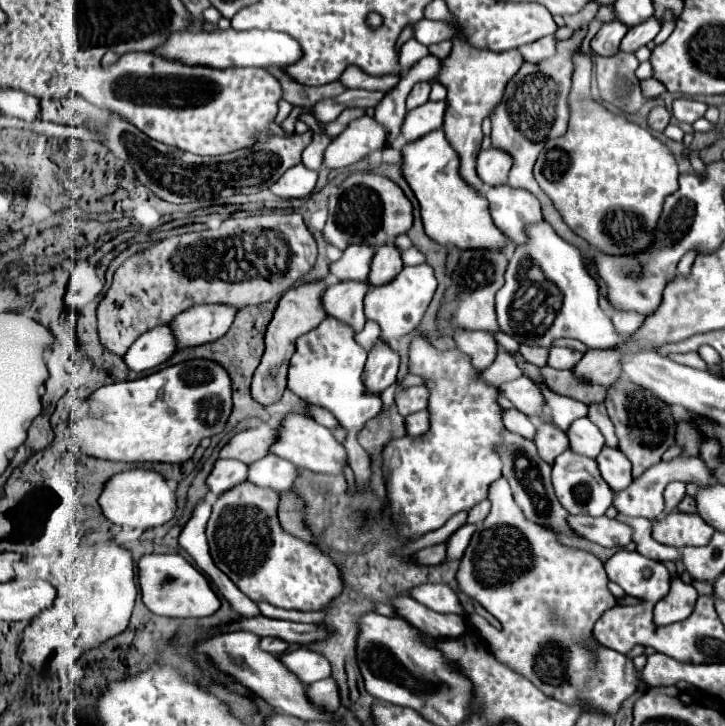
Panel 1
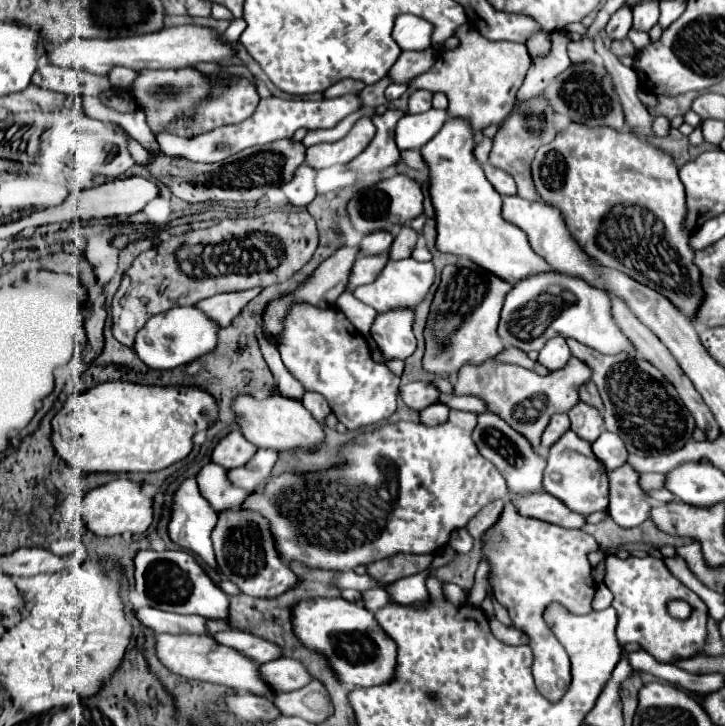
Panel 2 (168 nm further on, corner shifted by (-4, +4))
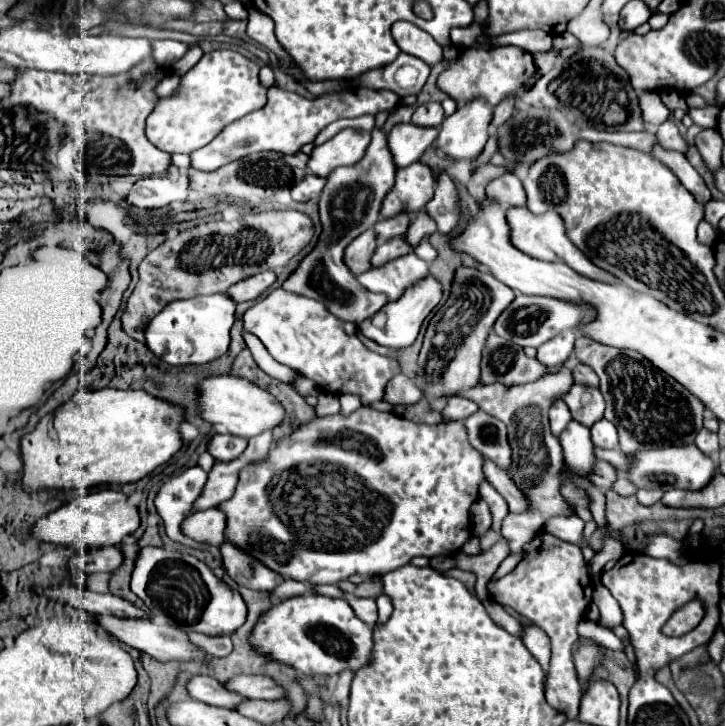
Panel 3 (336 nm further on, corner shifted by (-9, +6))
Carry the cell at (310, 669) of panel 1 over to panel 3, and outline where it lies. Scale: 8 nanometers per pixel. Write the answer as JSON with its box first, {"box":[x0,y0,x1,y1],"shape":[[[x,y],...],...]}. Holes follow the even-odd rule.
{"box":[224,676,284,700],"shape":[[[234,676],[224,686],[248,700],[278,700],[284,696],[284,690],[268,676]]]}

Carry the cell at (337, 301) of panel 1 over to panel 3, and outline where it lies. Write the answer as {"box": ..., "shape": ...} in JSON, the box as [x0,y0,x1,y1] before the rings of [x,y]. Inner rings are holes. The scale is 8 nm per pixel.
{"box":[372,238,412,266],"shape":[[[392,238],[384,244],[380,244],[372,256],[372,266],[380,266],[380,264],[386,264],[394,258],[400,258],[404,254],[412,252],[412,246],[406,242],[406,238]]]}

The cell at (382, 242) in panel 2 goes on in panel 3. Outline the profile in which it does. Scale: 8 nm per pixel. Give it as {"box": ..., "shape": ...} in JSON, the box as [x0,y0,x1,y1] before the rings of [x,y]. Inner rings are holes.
{"box":[374,212,410,244],"shape":[[[404,212],[404,214],[396,214],[392,218],[382,218],[374,224],[374,230],[376,230],[376,240],[378,244],[382,244],[384,240],[390,240],[394,236],[404,236],[406,230],[408,230],[408,224],[410,224],[410,214]]]}

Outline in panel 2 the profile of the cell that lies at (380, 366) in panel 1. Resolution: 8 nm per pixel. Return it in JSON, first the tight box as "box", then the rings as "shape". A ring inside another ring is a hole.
{"box":[371,310,415,360],"shape":[[[391,310],[379,314],[371,326],[371,338],[387,360],[405,360],[415,352],[415,336],[411,332],[413,310]]]}

